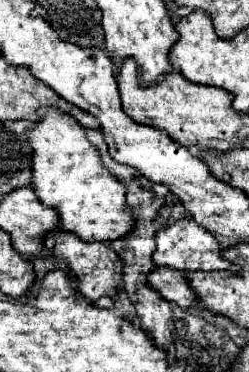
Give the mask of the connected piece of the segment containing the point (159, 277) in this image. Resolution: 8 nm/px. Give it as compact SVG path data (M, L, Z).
M154 267L154 271L148 273L148 285L160 293L166 301L178 305L178 307L194 307L198 305L196 295L184 281L184 273L168 269L168 267Z

